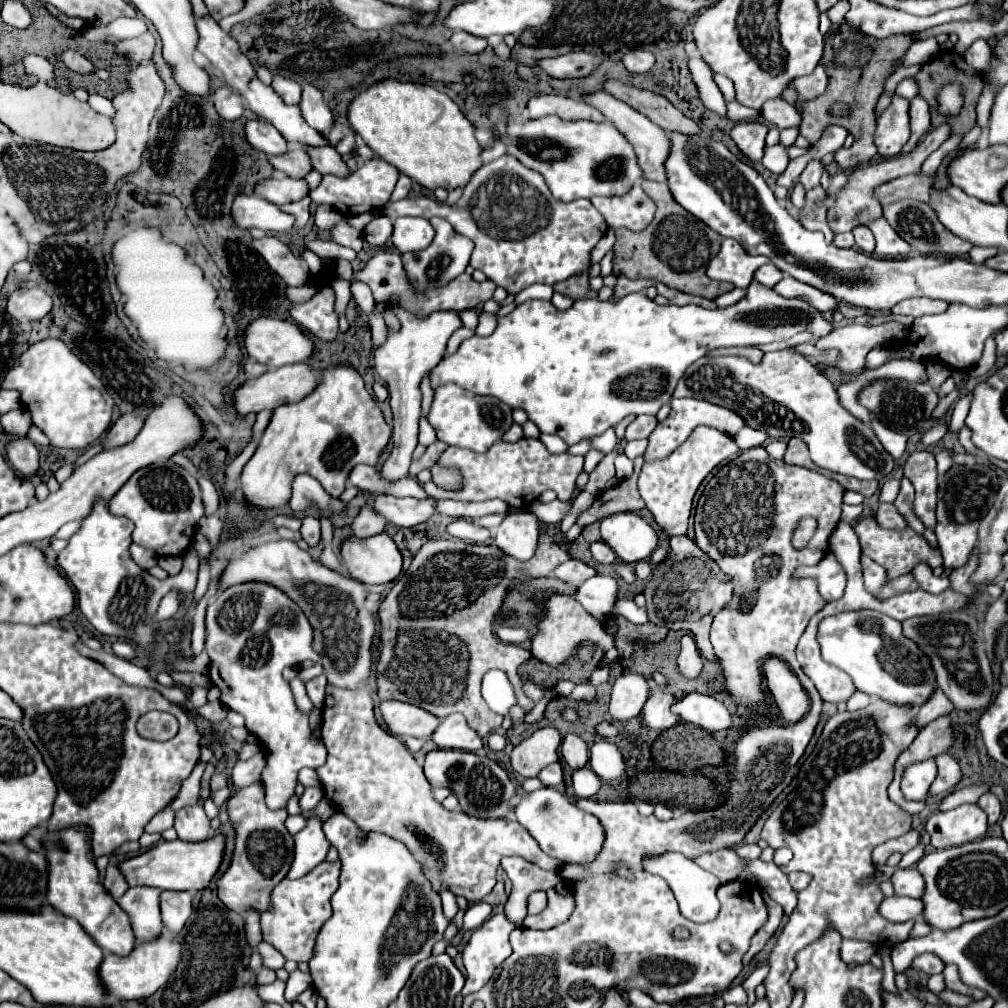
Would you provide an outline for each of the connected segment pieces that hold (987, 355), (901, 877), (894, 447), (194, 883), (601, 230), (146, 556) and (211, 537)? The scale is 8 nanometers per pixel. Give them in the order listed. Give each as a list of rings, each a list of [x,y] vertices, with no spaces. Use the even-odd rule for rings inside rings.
[[[990,337],[986,341],[986,347],[984,347],[984,353],[980,357],[980,361],[968,371],[970,377],[984,377],[986,373],[990,373],[994,367],[996,367],[996,353],[994,353],[996,345],[994,345],[994,337]]]
[[[898,869],[892,875],[896,895],[922,897],[924,895],[924,877],[918,869]]]
[[[872,419],[872,429],[876,433],[876,437],[880,439],[882,447],[894,457],[894,459],[900,459],[906,451],[906,437],[904,435],[896,435],[892,431],[888,431],[878,419]]]
[[[222,833],[200,841],[200,843],[188,843],[188,841],[160,841],[152,849],[146,849],[144,853],[122,861],[118,867],[128,875],[128,883],[144,883],[150,887],[160,889],[172,889],[172,891],[198,891],[206,889],[212,881],[212,877],[218,873],[220,863],[224,859],[226,849],[226,837]]]
[[[502,155],[500,159],[480,167],[472,177],[472,181],[468,183],[468,187],[464,189],[462,199],[454,207],[446,203],[438,203],[430,197],[416,197],[416,199],[402,199],[388,203],[384,207],[384,215],[388,215],[390,219],[404,215],[424,217],[424,219],[430,217],[446,219],[456,233],[474,241],[470,265],[474,269],[480,269],[490,281],[494,281],[498,287],[504,287],[512,295],[516,295],[518,291],[526,289],[532,283],[554,285],[558,281],[566,281],[572,275],[586,271],[590,267],[590,251],[608,229],[604,217],[594,209],[594,205],[588,199],[576,199],[570,203],[554,199],[544,177],[534,169],[524,167],[512,155]]]
[[[132,545],[132,547],[130,547],[130,553],[132,553],[132,559],[134,559],[142,569],[150,569],[150,567],[158,561],[158,557],[156,557],[154,551],[148,551],[148,549],[138,547],[138,545]]]
[[[218,515],[212,517],[202,517],[198,523],[198,531],[208,539],[212,551],[218,547],[220,537],[222,537],[222,529],[224,529],[224,519]]]

